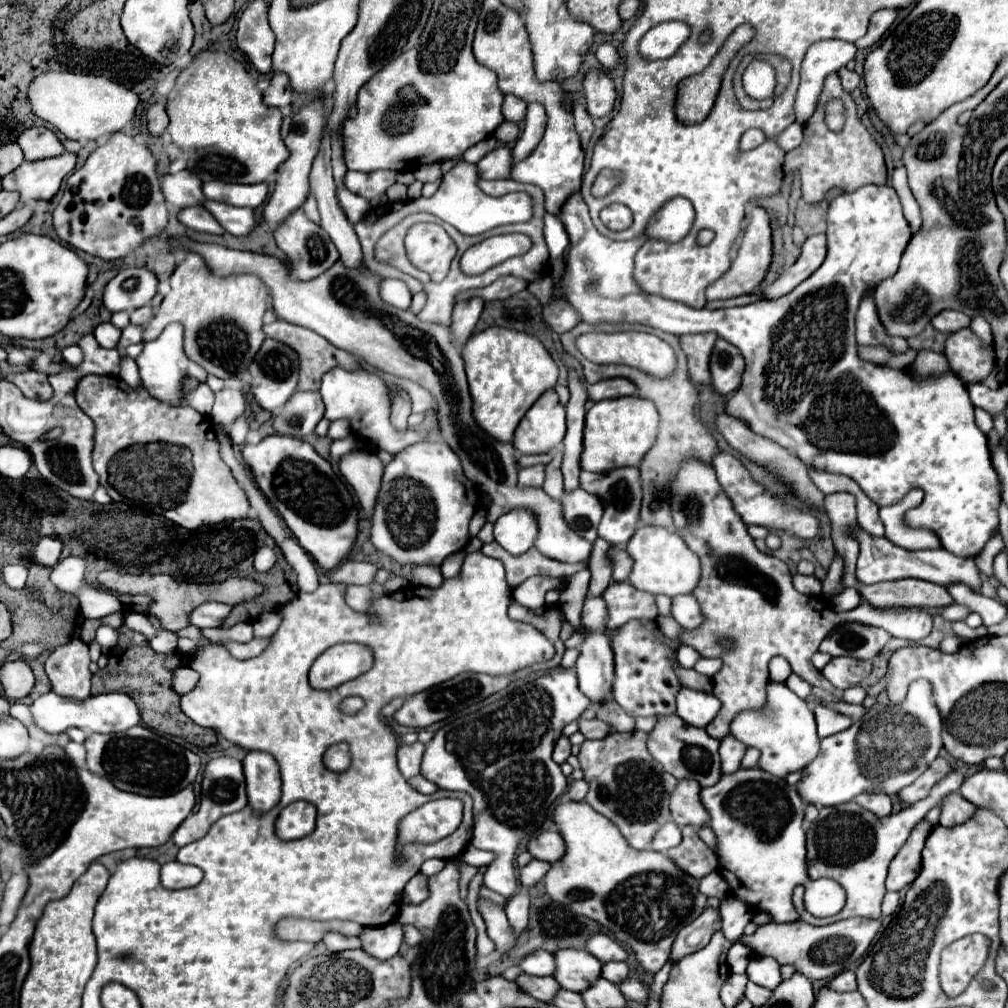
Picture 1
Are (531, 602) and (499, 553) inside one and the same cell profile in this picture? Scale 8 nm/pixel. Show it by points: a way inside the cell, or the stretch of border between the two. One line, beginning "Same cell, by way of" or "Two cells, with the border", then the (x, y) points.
Two cells, with the border (512, 588), (518, 587), (527, 579), (530, 579), (531, 577), (540, 574), (546, 576), (560, 577), (561, 579), (568, 580)

